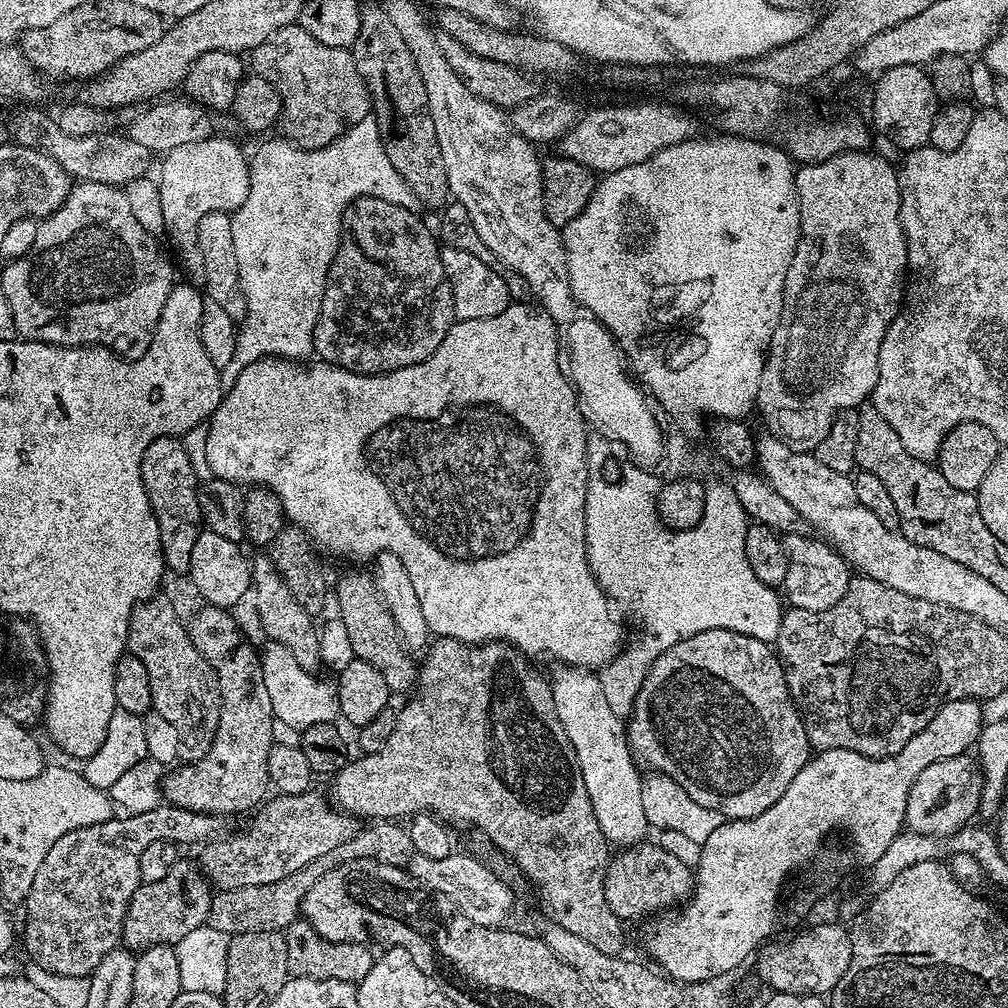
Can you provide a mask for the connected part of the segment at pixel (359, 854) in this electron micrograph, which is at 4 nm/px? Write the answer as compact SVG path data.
M372 822L361 827L350 842L342 842L330 854L322 858L314 858L310 866L302 866L302 870L294 870L290 878L282 878L282 882L270 882L266 886L242 886L217 891L212 898L208 923L213 928L237 936L243 932L274 932L287 929L301 915L304 899L310 886L326 874L326 870L334 870L342 862L351 860L377 860L383 864L407 865L414 855L412 836L400 822Z

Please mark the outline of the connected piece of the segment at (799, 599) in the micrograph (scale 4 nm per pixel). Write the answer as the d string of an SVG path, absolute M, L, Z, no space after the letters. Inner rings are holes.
M792 534L787 537L786 551L788 569L782 592L786 600L786 595L788 595L787 603L791 607L815 612L830 610L830 606L834 606L834 602L838 602L838 598L846 594L846 586L850 579L850 565L830 544L808 534ZM811 538L816 540L811 540Z

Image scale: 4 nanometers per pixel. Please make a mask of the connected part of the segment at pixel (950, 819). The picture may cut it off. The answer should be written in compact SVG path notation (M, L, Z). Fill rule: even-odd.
M971 755L951 756L942 762L926 766L926 770L918 774L914 786L910 786L910 798L906 798L904 822L907 831L952 837L956 832L962 831L977 815L982 790L981 771Z

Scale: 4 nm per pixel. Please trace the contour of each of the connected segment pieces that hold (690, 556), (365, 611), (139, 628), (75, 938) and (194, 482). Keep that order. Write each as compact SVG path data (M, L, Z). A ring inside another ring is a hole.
M588 476L584 507L584 542L588 550L586 562L609 601L629 608L640 619L640 624L648 635L640 640L644 648L639 648L636 644L629 648L628 645L621 647L616 659L598 672L610 710L614 710L614 714L621 718L627 718L638 698L638 690L642 690L642 682L646 682L649 666L659 658L661 652L670 650L670 646L694 634L702 634L702 630L719 628L734 630L738 634L746 634L750 638L772 644L778 638L782 607L780 608L781 597L777 589L767 588L762 582L758 582L758 578L754 578L754 570L750 570L750 562L746 562L746 530L750 521L738 502L736 491L727 483L712 482L712 496L708 496L708 508L712 508L712 512L708 512L708 516L704 516L704 524L700 524L696 532L688 532L688 536L670 536L661 524L644 524L644 502L638 508L642 510L642 514L636 514L634 506L630 506L628 510L632 518L642 522L616 522L618 514L620 518L628 516L624 510L618 510L616 496L618 490L606 490L602 480L596 480L596 476Z
M348 572L340 581L334 584L334 604L340 607L338 619L350 633L352 655L355 659L370 662L382 678L386 678L389 693L411 693L418 684L418 664L412 661L409 649L404 647L398 626L394 626L394 618L390 618L390 610L380 597L375 579L364 572Z
M164 594L144 601L132 613L127 651L146 666L152 687L152 707L166 718L180 735L181 749L189 761L201 760L210 750L220 721L222 694L216 671L188 637L182 616L174 610Z
M161 802L156 809L145 813L120 814L115 818L84 825L80 829L63 834L50 846L46 858L34 874L30 894L22 901L24 908L24 948L33 956L39 967L59 976L91 977L93 971L110 954L110 950L121 947L124 919L135 892L128 892L128 864L136 864L136 856L142 854L154 842L170 842L177 846L196 844L202 846L219 840L229 831L229 821L209 812L195 812Z
M174 436L154 438L154 442L146 446L140 469L142 482L146 486L146 492L158 518L158 528L162 534L164 567L172 574L187 573L190 568L190 558L193 555L194 542L202 531L204 519L202 506L198 502L201 481L197 479L183 439Z

